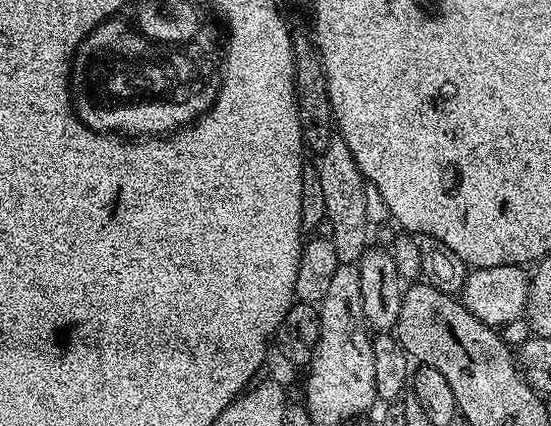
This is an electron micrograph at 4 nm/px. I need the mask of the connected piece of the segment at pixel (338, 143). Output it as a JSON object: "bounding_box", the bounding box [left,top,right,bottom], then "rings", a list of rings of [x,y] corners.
{"bounding_box":[316,134,368,265],"rings":[[[335,134],[317,154],[319,156],[316,160],[316,174],[324,210],[330,222],[330,239],[336,250],[339,265],[353,265],[362,257],[368,246],[368,206],[364,190],[366,180],[341,135]]]}

